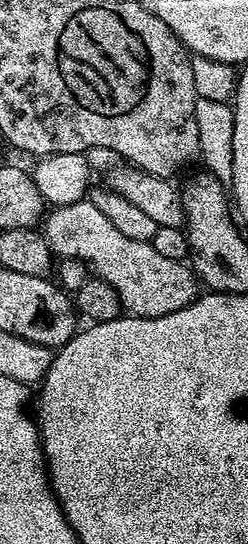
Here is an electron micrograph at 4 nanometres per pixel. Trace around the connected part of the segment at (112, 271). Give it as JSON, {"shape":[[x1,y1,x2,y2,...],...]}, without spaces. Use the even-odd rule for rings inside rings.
{"shape":[[90,200,74,202,68,206,54,207,46,215,41,226,41,233,46,238,47,246,50,248,52,255,59,258,81,260,98,277,111,284,128,315,136,318,169,316,169,312,177,312,181,308,185,308,197,297,195,272,186,261,168,260,167,257,160,256,157,248,153,248,150,242,129,240,129,236,121,236,121,232,117,232,117,228,113,228,112,222,102,214,101,208,97,208]]}

